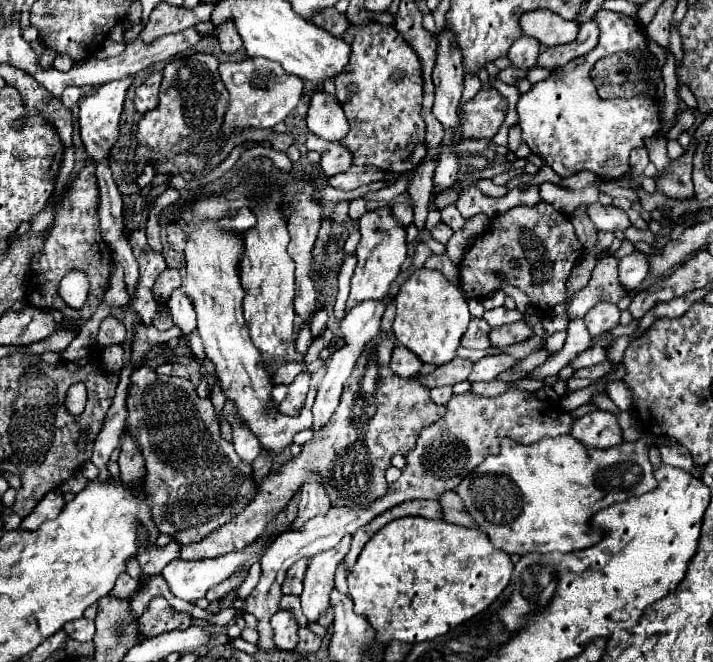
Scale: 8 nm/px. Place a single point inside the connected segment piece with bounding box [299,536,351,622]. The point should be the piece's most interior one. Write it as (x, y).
(318, 582)

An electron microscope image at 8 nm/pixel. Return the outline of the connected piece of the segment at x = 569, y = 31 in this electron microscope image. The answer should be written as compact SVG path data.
M531 10L523 14L521 30L525 36L531 36L545 46L559 46L577 36L579 24L573 20L563 20L549 10Z

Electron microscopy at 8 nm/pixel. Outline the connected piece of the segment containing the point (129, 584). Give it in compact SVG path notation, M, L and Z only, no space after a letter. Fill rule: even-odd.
M123 572L123 574L117 578L117 582L115 582L115 586L113 586L111 594L113 594L113 596L117 596L117 598L129 598L135 590L137 590L135 580L133 580L133 578L129 578L129 576Z

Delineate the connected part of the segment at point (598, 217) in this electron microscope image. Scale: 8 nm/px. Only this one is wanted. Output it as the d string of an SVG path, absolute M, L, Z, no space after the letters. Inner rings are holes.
M595 202L595 204L587 206L585 214L593 222L595 230L609 230L609 232L621 230L623 232L625 228L631 226L627 214L617 206L601 206L599 202Z

